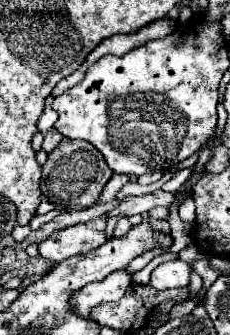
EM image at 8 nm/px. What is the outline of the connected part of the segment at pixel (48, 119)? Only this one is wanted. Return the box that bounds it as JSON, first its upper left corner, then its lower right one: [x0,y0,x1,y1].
[38,106,58,134]

